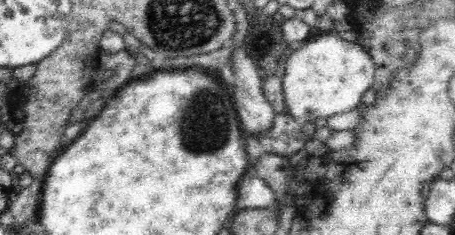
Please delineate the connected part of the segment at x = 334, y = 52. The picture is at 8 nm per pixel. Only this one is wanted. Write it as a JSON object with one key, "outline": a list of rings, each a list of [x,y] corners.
{"outline":[[[331,29],[322,30],[322,36],[314,36],[305,40],[300,49],[294,50],[285,62],[285,73],[282,79],[282,88],[286,101],[286,113],[292,115],[299,122],[312,122],[316,118],[327,118],[338,112],[348,112],[357,108],[370,91],[376,67],[372,55],[366,51],[364,45],[352,44],[342,40],[338,32]]]}

